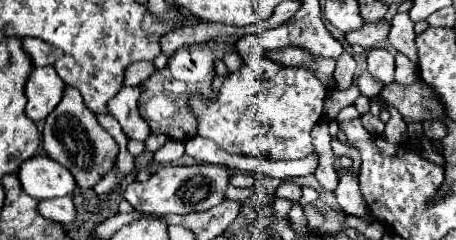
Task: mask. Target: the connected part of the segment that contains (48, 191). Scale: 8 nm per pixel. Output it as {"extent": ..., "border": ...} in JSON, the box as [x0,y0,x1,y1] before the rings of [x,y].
{"extent":[18,155,76,201],"border":[[[34,155],[32,159],[24,161],[18,169],[18,179],[22,189],[38,201],[72,195],[76,189],[72,173],[46,155]]]}

